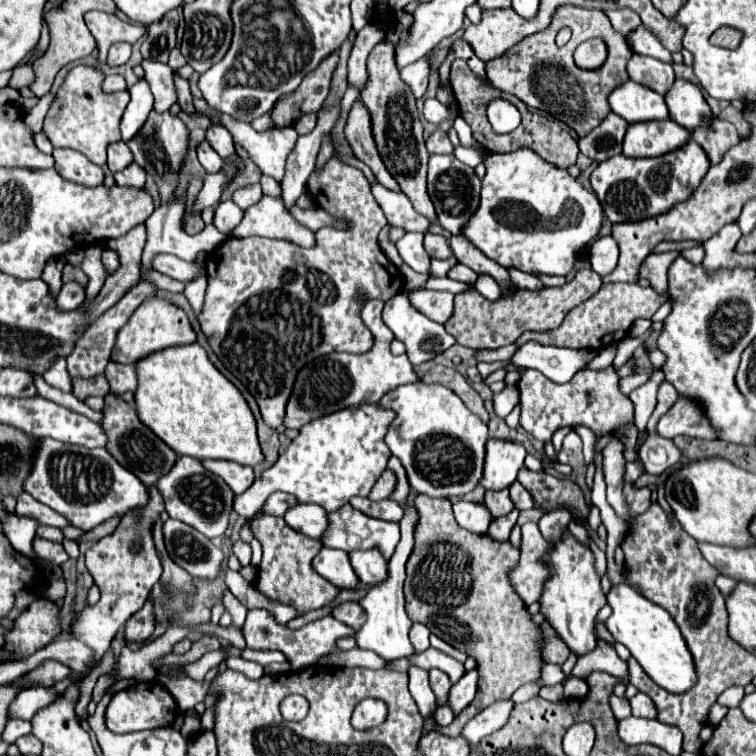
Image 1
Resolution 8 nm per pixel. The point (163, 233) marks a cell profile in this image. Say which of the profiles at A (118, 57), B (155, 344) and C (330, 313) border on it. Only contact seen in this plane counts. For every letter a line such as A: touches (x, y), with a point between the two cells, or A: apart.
A: apart
B: apart
C: touches (218, 245)

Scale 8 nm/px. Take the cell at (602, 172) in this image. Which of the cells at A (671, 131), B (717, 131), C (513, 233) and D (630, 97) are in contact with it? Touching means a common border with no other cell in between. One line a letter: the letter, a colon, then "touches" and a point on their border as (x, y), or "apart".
A: touches (657, 156)
B: touches (702, 150)
C: touches (599, 201)
D: apart

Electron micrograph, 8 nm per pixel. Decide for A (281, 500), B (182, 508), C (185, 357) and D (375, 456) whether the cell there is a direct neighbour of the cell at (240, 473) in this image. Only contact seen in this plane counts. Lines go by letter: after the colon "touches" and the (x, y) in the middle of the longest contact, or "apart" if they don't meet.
A: apart
B: touches (220, 478)
C: touches (229, 460)
D: touches (247, 488)

